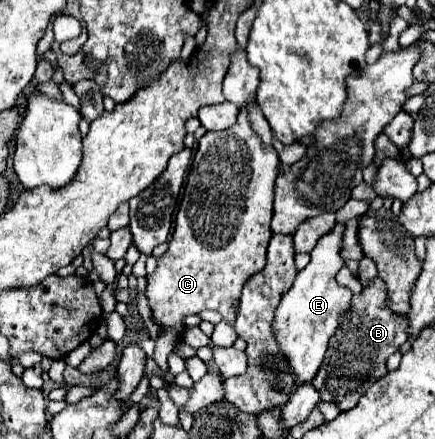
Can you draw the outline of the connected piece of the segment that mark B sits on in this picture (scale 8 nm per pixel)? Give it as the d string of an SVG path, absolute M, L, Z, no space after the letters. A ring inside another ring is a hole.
M373 278L363 286L361 294L353 294L351 308L339 318L339 326L329 340L325 360L311 380L323 402L333 402L339 410L353 408L365 392L365 376L381 378L387 374L385 360L407 342L407 320L395 314L385 304L385 284L381 278Z

